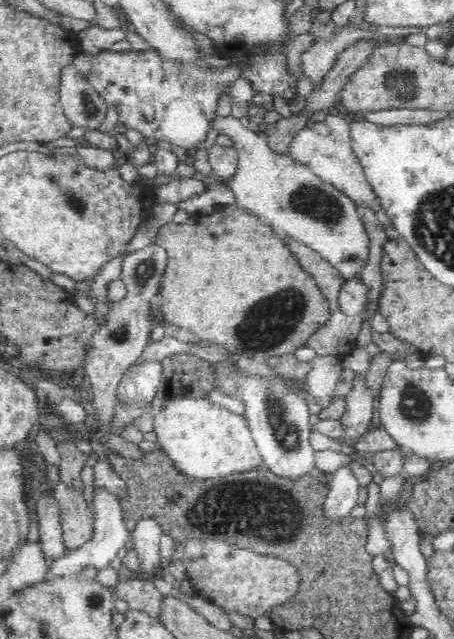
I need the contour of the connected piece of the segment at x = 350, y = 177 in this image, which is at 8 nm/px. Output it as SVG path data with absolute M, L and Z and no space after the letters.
M328 115L324 121L316 123L314 127L304 127L299 130L292 138L288 153L294 160L308 165L322 181L333 184L337 190L345 193L358 207L366 208L370 212L382 209L382 201L370 187L360 160L352 148L349 124L344 117Z

